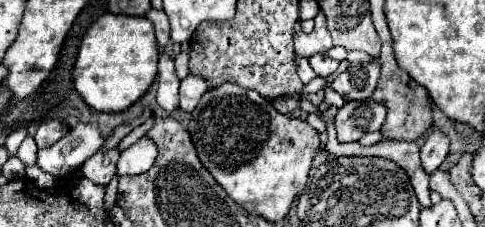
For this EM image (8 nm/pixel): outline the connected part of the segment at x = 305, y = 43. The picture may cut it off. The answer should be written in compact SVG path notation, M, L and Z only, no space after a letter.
M296 24L294 28L294 42L296 42L296 54L302 58L310 58L314 54L322 54L328 48L332 48L332 40L310 40L310 36L306 36L300 30L300 24Z

